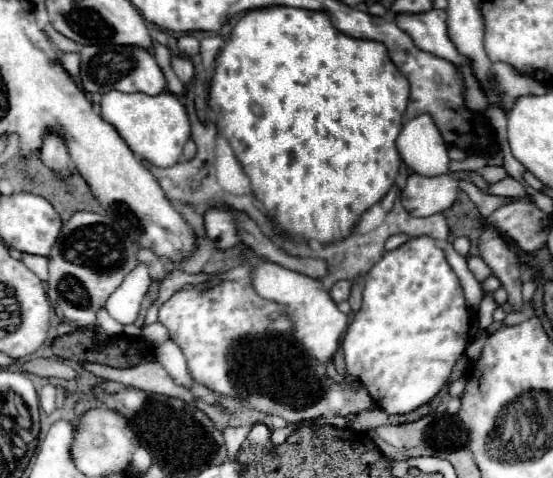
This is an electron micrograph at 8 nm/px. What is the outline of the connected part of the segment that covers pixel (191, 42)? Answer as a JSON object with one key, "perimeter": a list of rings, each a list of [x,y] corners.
{"perimeter":[[[183,35],[177,39],[177,47],[183,57],[193,57],[199,53],[199,41],[193,35]]]}

